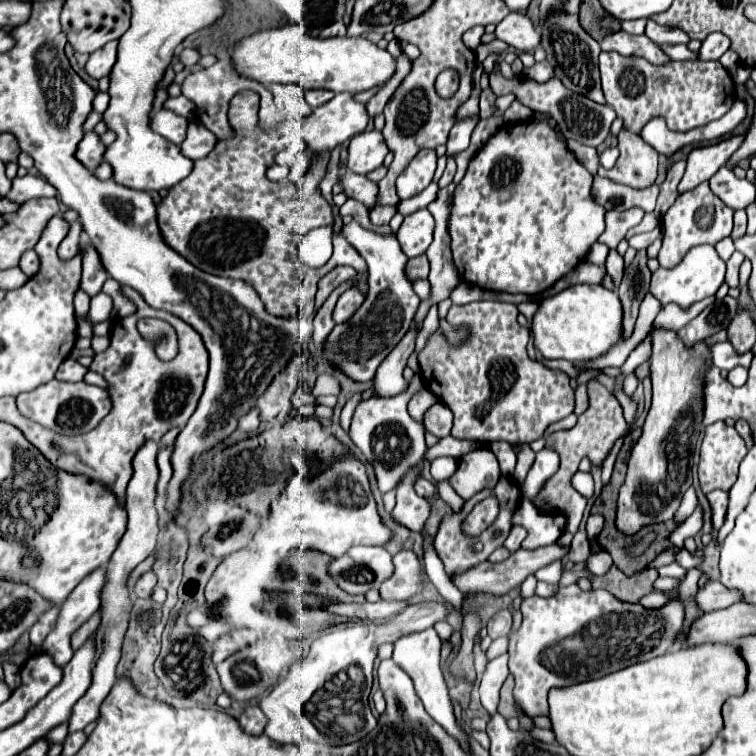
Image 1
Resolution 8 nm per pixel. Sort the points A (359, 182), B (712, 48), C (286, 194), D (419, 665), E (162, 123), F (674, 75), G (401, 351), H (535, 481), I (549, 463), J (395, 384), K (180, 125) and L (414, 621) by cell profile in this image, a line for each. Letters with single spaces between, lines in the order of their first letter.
A
B
C
D
E K
F
G J
H I
L

